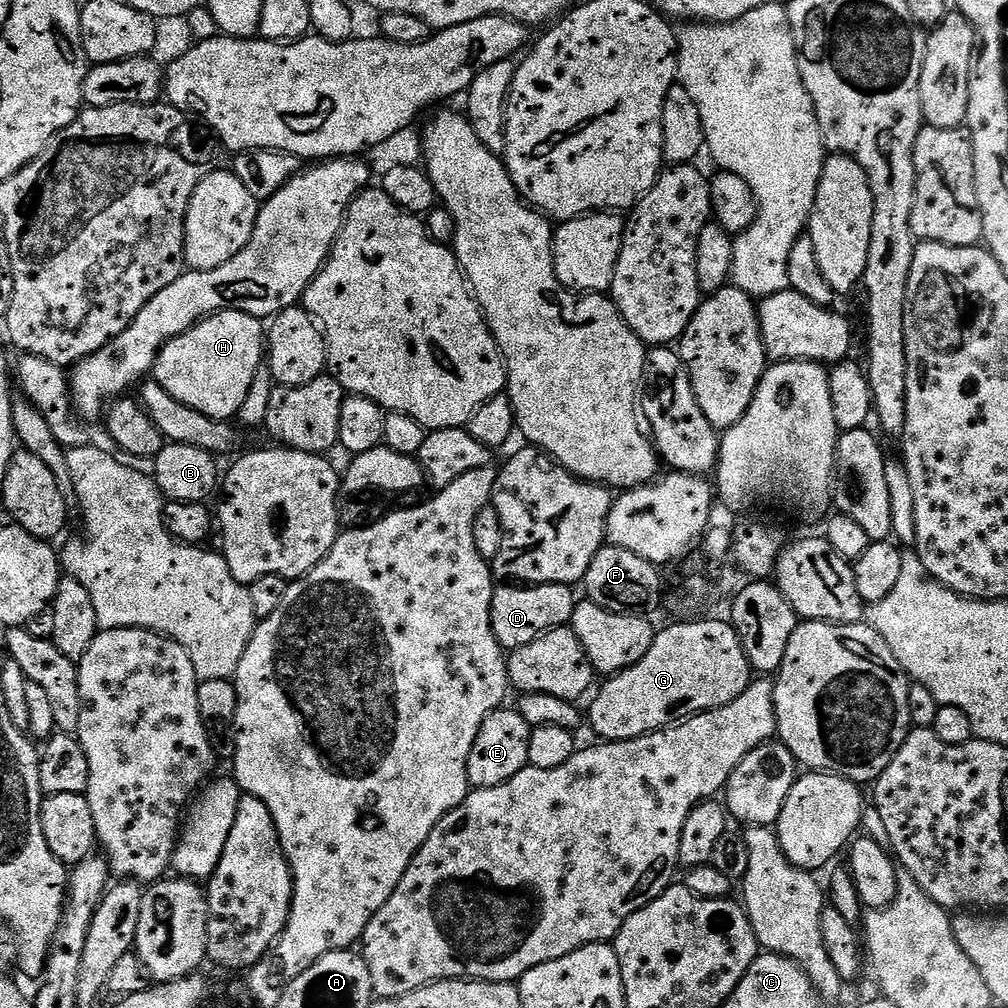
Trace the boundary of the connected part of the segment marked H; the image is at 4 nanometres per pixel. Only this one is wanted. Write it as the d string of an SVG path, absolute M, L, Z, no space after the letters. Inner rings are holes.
M238 310L205 316L189 332L183 332L160 351L154 369L155 383L162 385L174 398L178 398L178 402L194 410L215 420L231 421L239 413L242 402L246 402L246 394L250 394L254 374L266 356L266 328L260 324L263 323L257 317Z

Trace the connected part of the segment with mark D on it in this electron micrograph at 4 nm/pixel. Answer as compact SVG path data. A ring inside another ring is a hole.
M567 584L497 587L492 593L492 629L501 648L521 648L552 628L571 625L578 603L578 597L572 592L575 591Z

